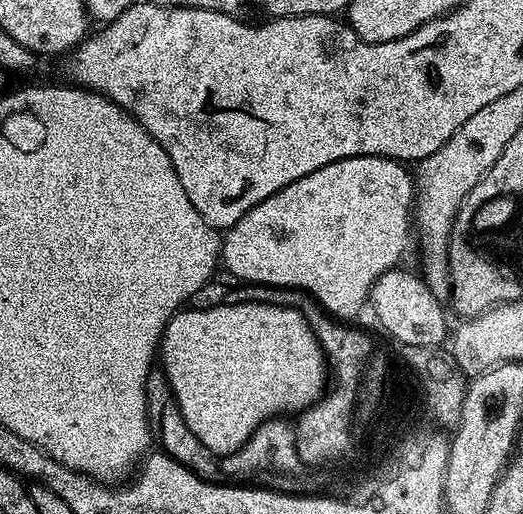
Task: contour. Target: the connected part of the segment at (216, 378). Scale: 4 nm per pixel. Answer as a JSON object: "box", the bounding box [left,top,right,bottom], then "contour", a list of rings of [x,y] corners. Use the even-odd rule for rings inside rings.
{"box":[160,301,328,457],"contour":[[[219,301],[215,307],[198,307],[195,311],[186,310],[190,309],[180,309],[168,321],[166,332],[162,334],[160,344],[160,363],[162,359],[162,371],[166,374],[167,381],[170,382],[170,391],[174,394],[171,395],[173,402],[178,404],[188,429],[192,429],[192,433],[196,433],[196,437],[200,437],[200,441],[204,441],[204,445],[208,445],[208,449],[215,457],[230,455],[233,451],[240,450],[252,437],[258,426],[273,420],[275,417],[285,416],[287,414],[285,411],[293,411],[293,413],[305,411],[307,407],[312,406],[322,398],[328,387],[327,360],[320,344],[313,335],[313,329],[310,328],[309,322],[297,309],[281,307],[273,303],[227,303]]]}

